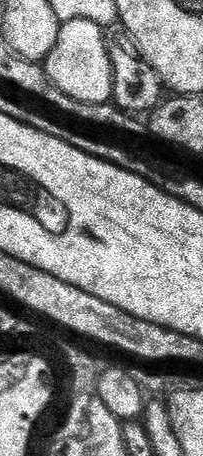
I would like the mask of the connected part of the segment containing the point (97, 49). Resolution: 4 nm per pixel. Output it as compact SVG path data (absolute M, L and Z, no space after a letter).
M87 20L62 22L55 49L43 60L46 76L55 87L79 103L107 103L113 97L111 57L107 57L107 35L99 24Z

